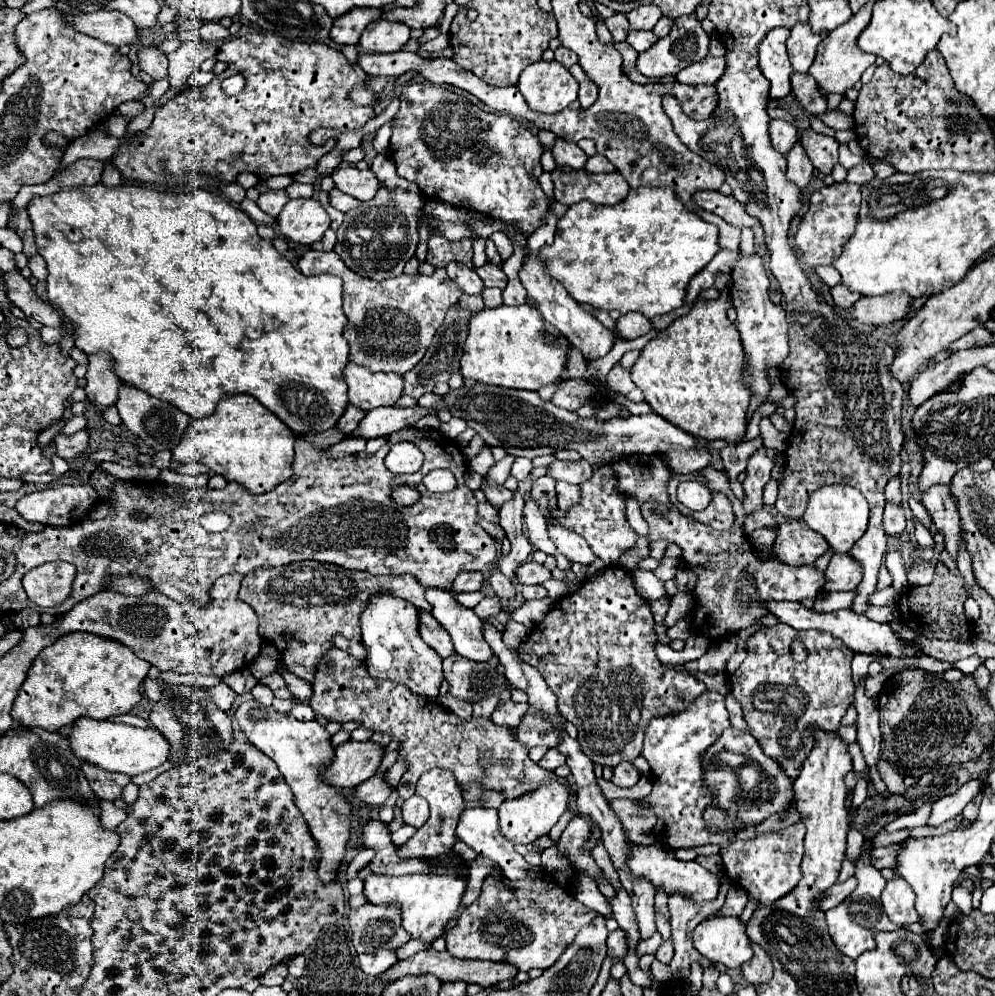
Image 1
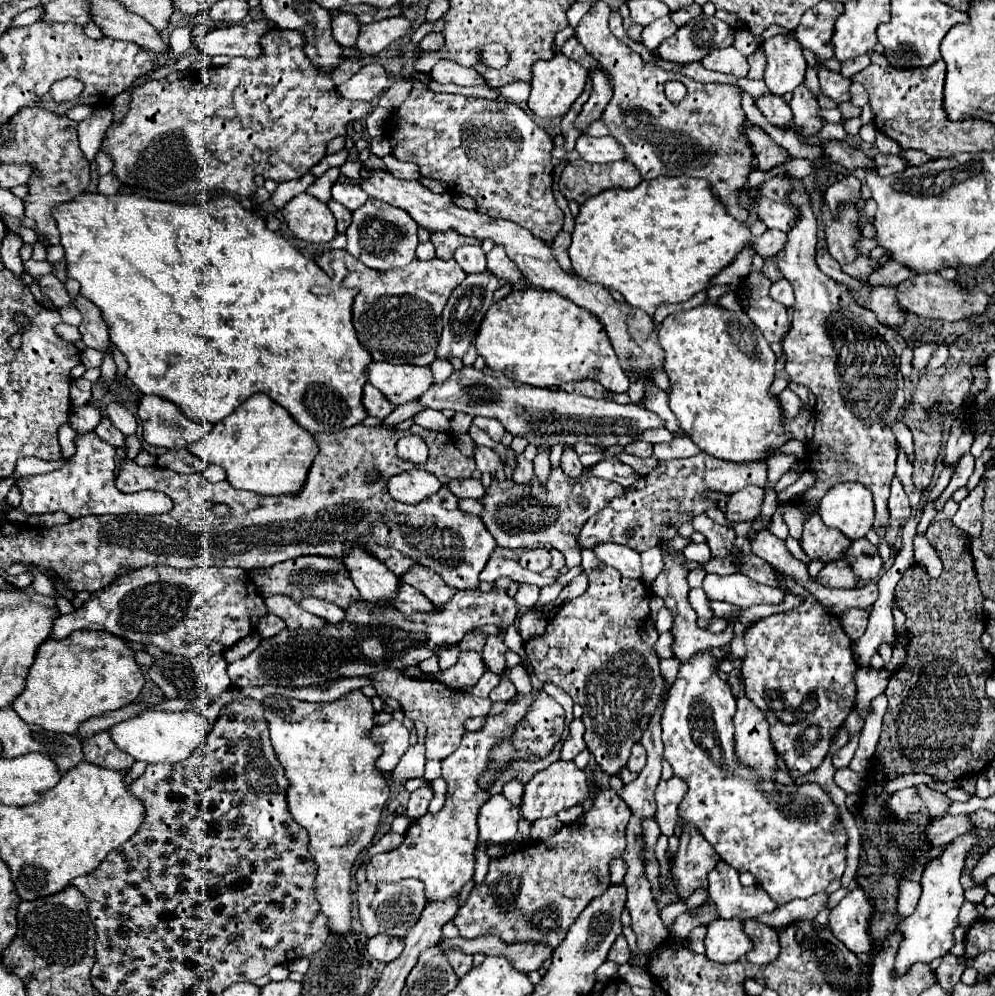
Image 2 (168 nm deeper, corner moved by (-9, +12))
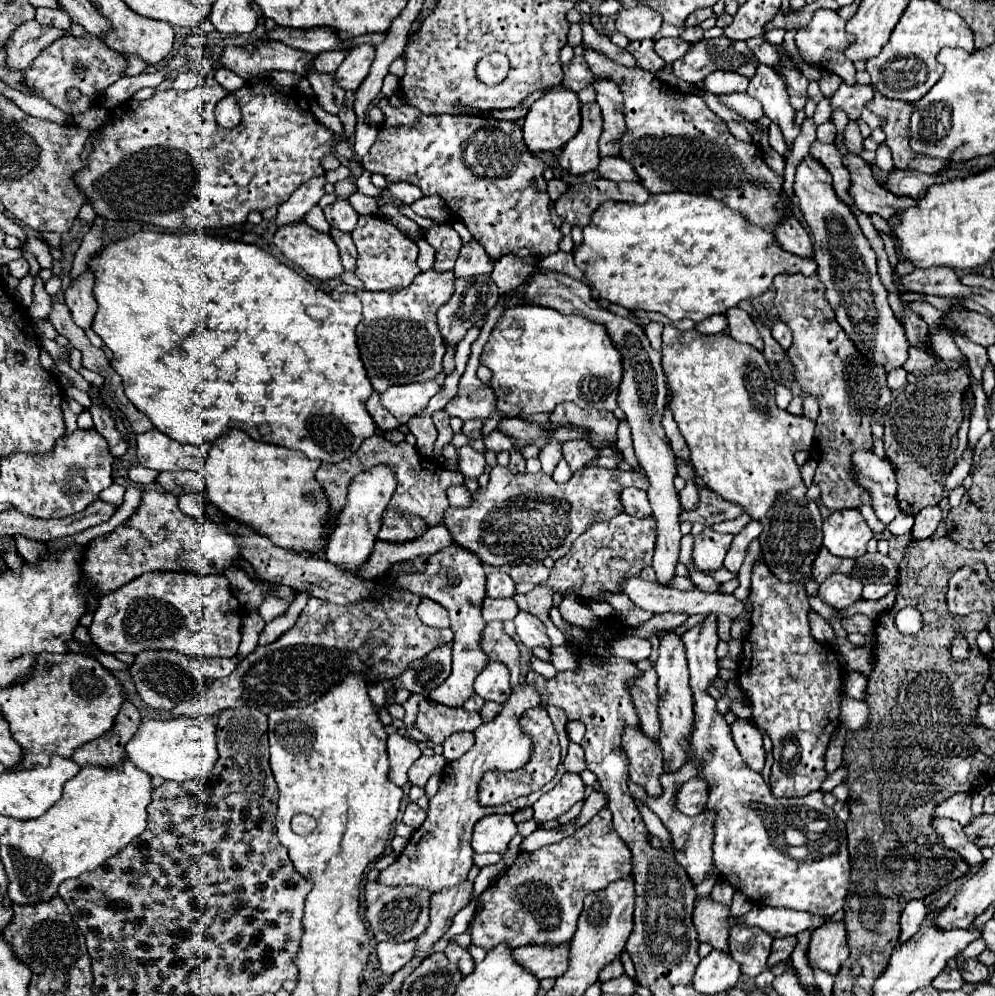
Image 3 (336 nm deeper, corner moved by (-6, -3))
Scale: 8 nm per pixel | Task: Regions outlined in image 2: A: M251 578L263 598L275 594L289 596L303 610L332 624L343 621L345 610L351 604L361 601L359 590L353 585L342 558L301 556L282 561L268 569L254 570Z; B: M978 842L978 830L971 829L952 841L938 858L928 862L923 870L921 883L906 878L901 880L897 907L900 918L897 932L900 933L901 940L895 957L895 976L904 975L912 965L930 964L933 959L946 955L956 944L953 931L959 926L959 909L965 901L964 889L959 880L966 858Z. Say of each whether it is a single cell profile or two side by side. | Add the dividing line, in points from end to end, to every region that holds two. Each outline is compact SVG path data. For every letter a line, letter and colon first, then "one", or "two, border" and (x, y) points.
A: two, border (300, 603), (305, 595), (312, 595), (336, 604), (344, 610)
B: two, border (920, 883), (921, 894), (916, 907), (910, 915), (900, 920)

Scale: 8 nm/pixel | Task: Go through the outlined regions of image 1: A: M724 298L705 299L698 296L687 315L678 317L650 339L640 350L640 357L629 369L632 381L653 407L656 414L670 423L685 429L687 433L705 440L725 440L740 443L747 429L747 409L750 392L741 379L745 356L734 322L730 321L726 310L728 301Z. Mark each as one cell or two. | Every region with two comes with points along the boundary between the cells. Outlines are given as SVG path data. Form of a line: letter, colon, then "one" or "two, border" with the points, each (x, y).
A: one

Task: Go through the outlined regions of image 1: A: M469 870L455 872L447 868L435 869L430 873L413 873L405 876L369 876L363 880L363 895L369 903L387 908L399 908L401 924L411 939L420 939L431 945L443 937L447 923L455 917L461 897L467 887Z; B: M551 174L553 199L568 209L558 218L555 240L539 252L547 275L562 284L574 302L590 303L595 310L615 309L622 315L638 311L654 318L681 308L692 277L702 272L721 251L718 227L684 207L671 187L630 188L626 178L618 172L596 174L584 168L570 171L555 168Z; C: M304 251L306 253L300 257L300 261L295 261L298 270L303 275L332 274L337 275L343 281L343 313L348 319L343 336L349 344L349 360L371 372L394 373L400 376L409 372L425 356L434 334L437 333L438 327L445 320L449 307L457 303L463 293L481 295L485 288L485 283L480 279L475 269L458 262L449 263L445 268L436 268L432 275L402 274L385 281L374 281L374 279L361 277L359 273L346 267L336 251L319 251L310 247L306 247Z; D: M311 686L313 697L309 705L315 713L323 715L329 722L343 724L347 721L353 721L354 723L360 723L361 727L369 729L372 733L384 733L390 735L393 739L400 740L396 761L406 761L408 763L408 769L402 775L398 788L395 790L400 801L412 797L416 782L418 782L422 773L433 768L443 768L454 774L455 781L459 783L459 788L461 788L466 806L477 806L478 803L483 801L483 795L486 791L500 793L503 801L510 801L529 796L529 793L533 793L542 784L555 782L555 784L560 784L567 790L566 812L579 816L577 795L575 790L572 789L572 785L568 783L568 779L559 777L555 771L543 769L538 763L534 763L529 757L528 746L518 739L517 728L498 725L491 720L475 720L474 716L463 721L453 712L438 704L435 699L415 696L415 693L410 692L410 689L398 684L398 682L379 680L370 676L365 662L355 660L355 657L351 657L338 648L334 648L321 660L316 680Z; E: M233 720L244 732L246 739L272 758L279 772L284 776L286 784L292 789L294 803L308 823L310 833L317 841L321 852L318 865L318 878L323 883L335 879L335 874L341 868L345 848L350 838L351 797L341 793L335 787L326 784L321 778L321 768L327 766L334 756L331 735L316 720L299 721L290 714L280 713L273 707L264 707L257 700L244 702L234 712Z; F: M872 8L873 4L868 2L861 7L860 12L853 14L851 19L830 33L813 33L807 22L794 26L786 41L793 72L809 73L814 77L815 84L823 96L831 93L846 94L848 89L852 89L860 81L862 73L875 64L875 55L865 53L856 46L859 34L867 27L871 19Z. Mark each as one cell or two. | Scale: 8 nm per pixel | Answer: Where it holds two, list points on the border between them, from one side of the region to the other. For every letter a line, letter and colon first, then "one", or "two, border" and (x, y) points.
A: one
B: two, border (631, 188), (621, 200), (614, 204), (597, 205), (588, 200), (580, 200), (568, 206)
C: two, border (445, 267), (447, 274), (463, 292)
D: one
E: one
F: two, border (827, 33), (817, 44), (813, 61), (808, 67), (809, 72)

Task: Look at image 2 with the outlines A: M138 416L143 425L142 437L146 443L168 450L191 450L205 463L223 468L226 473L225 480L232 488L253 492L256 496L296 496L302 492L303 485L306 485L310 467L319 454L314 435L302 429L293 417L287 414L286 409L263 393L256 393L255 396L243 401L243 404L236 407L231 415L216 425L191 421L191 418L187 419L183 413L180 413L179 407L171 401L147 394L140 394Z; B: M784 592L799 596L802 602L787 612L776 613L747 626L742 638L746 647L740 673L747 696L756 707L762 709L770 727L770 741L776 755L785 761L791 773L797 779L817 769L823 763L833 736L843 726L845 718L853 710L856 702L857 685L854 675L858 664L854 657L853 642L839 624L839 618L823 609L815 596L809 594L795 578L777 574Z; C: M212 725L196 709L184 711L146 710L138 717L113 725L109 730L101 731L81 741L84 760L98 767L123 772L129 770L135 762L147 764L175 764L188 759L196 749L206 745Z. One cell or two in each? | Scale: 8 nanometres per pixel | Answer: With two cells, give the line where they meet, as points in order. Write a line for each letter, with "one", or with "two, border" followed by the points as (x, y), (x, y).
A: two, border (212, 425), (204, 437), (187, 448)
B: one
C: two, border (108, 730), (111, 739), (136, 761)

